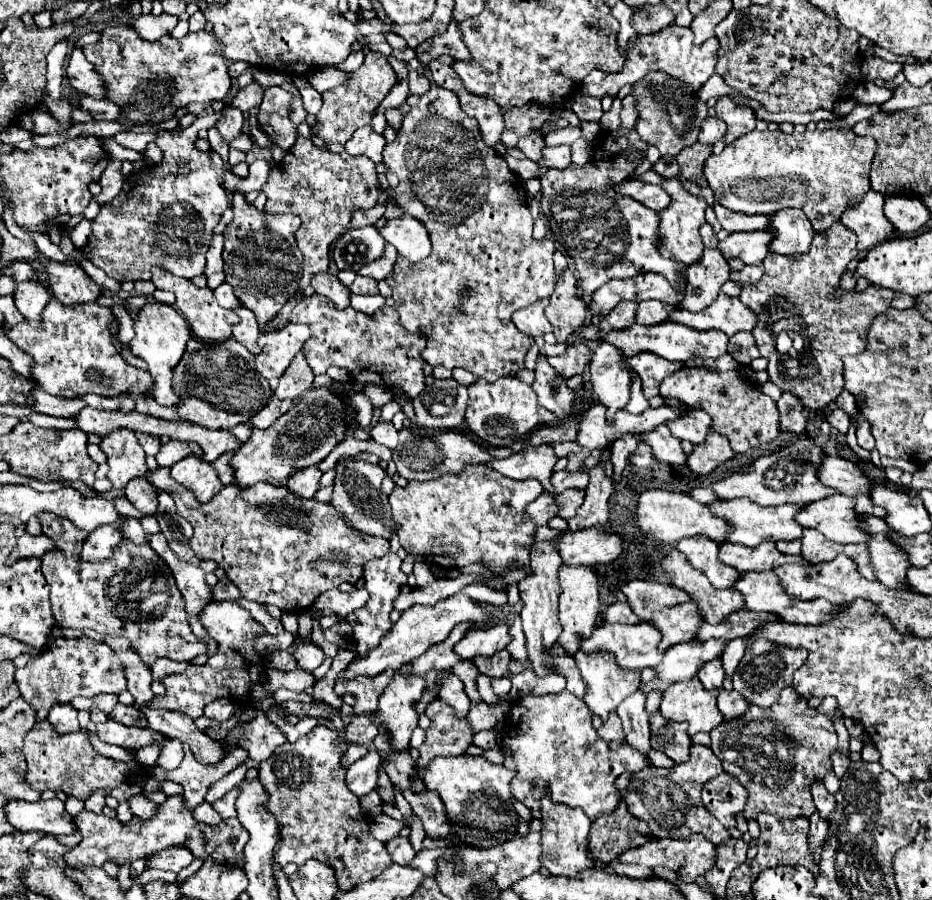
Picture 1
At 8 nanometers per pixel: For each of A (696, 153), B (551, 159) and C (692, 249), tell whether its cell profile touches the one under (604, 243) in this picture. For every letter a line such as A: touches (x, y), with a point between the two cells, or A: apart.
A: apart
B: touches (560, 168)
C: touches (658, 240)

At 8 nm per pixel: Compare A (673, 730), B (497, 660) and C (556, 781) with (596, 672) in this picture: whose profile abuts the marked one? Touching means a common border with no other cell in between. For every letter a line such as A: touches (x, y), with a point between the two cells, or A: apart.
A: apart
B: apart
C: touches (587, 706)

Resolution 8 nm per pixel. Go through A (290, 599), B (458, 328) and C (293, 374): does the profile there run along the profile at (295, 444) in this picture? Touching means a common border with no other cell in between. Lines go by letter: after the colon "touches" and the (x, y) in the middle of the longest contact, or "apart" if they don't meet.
A: touches (259, 482)
B: apart
C: touches (303, 395)

